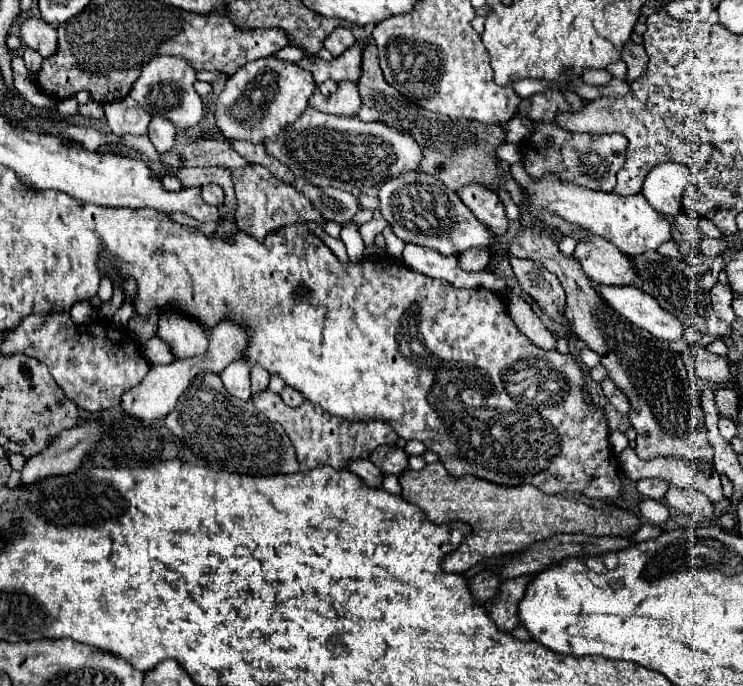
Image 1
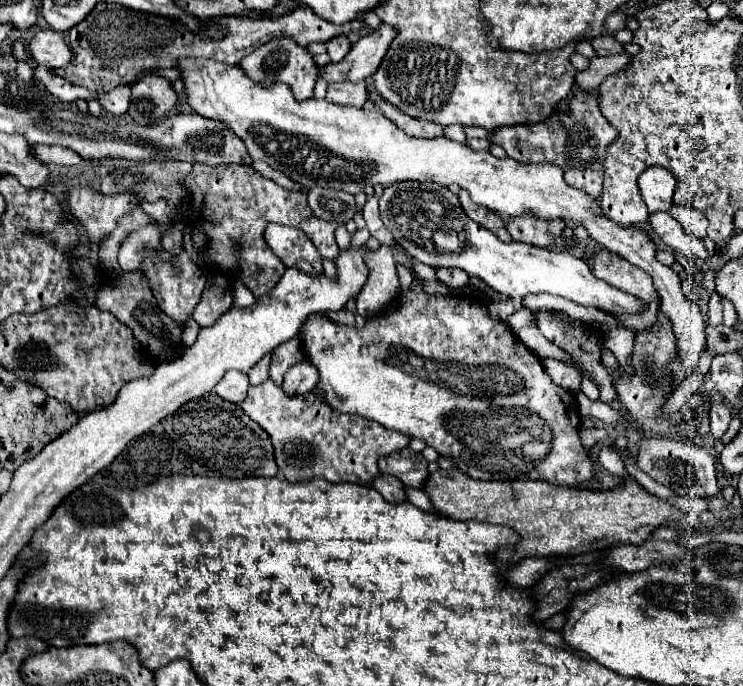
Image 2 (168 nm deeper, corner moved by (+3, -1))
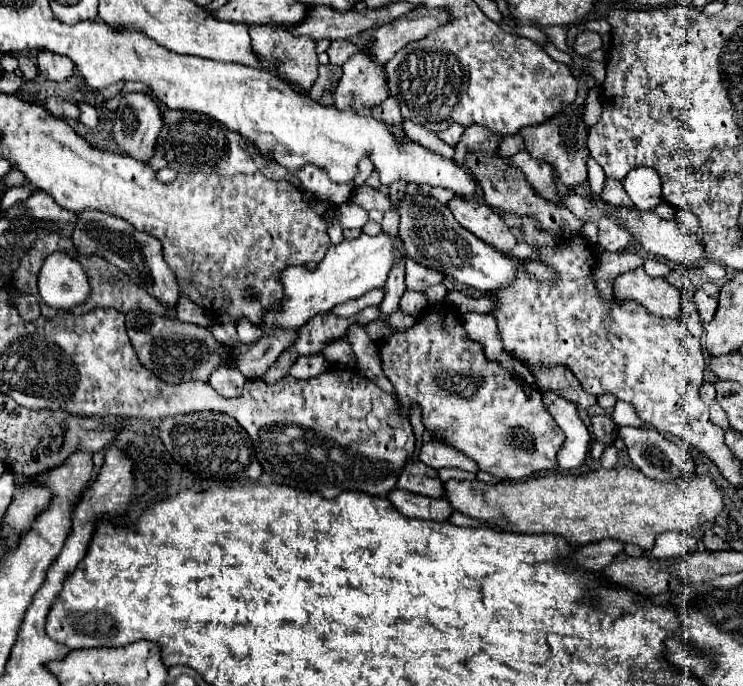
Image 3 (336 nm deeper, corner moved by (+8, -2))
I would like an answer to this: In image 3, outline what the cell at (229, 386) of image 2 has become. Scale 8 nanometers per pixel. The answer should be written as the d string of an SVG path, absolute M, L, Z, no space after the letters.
M218 366L212 374L210 374L210 386L220 394L220 396L226 396L226 398L234 398L242 392L244 388L244 382L246 382L246 376L236 370L236 368L228 368L228 366Z

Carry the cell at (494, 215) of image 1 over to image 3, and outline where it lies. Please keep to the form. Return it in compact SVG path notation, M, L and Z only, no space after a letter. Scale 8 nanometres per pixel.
M452 198L448 202L448 208L452 210L458 224L466 230L470 230L476 238L490 244L496 250L510 252L516 244L514 234L506 226L500 214L494 214L494 210L480 202L480 200L466 200L466 198Z

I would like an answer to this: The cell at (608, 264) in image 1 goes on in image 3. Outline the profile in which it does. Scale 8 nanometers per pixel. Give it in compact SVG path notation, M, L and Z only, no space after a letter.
M636 268L618 276L614 282L616 300L638 300L650 314L660 318L676 318L680 312L680 292L664 278L652 278L644 268Z

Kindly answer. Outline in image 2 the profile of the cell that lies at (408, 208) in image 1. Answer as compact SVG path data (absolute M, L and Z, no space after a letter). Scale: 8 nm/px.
M401 181L389 185L379 199L379 211L395 241L399 241L421 263L437 269L465 269L471 277L483 279L495 291L517 299L517 303L521 303L521 299L529 293L551 293L579 305L597 307L615 317L641 315L647 311L647 305L641 299L597 279L587 263L571 253L557 253L553 249L531 247L527 243L499 241L491 231L471 221L465 215L457 195L443 185L419 181Z

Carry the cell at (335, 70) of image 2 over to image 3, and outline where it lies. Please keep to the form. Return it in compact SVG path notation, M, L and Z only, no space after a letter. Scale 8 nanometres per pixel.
M416 8L414 12L374 30L370 54L374 54L378 62L386 64L402 46L426 38L428 32L438 30L438 26L444 26L448 22L450 12L446 12L446 8Z

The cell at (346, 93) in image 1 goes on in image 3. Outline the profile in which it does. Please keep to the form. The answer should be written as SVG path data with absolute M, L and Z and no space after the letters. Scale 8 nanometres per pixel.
M360 50L356 52L350 62L346 62L342 66L344 74L336 86L336 94L334 94L334 106L340 110L348 110L352 108L354 112L364 112L366 108L372 110L376 104L384 102L390 96L388 90L388 82L386 82L386 72L384 72L384 64L376 62L368 50Z

